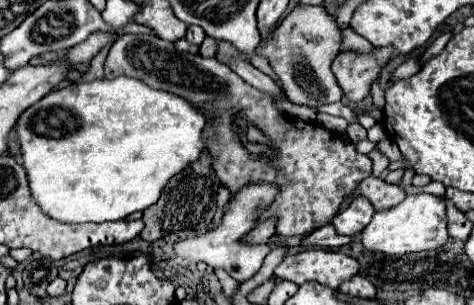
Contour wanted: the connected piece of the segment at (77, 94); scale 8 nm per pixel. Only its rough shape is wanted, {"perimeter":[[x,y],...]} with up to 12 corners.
{"perimeter":[[134,77],[16,121],[34,201],[120,221],[202,157],[204,113]]}

